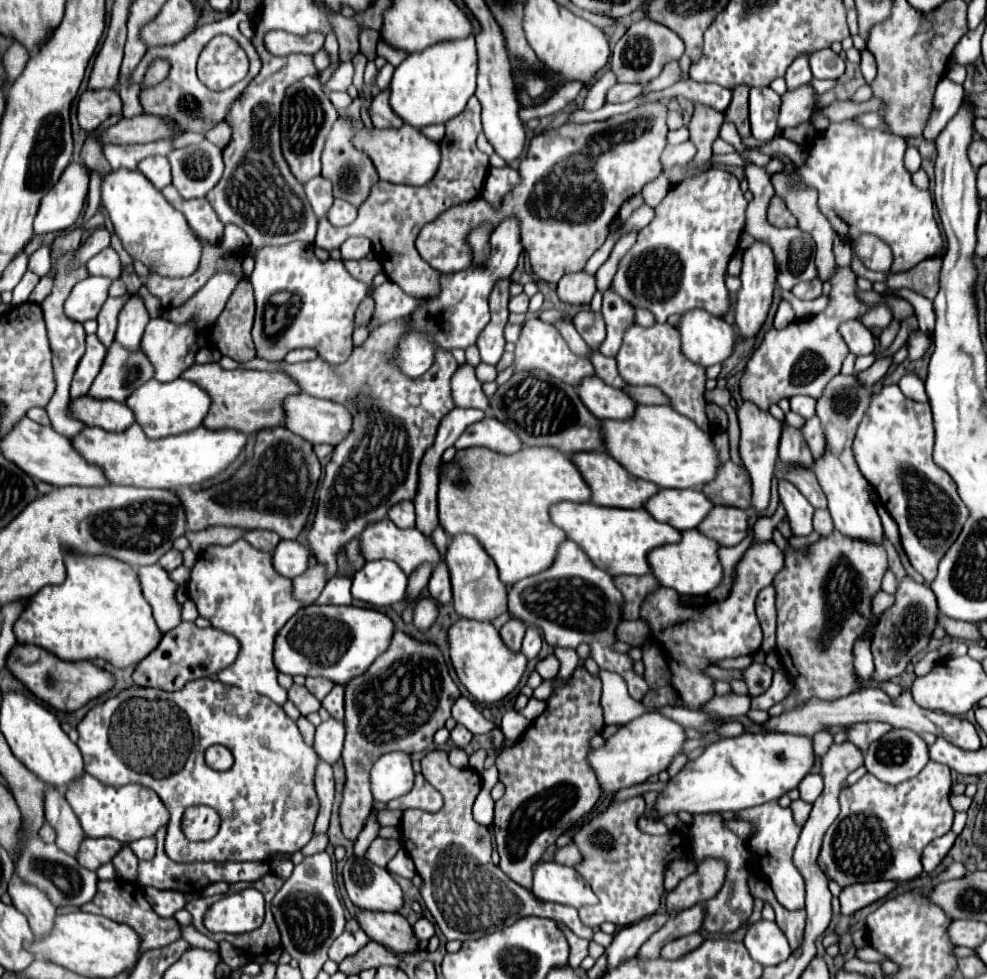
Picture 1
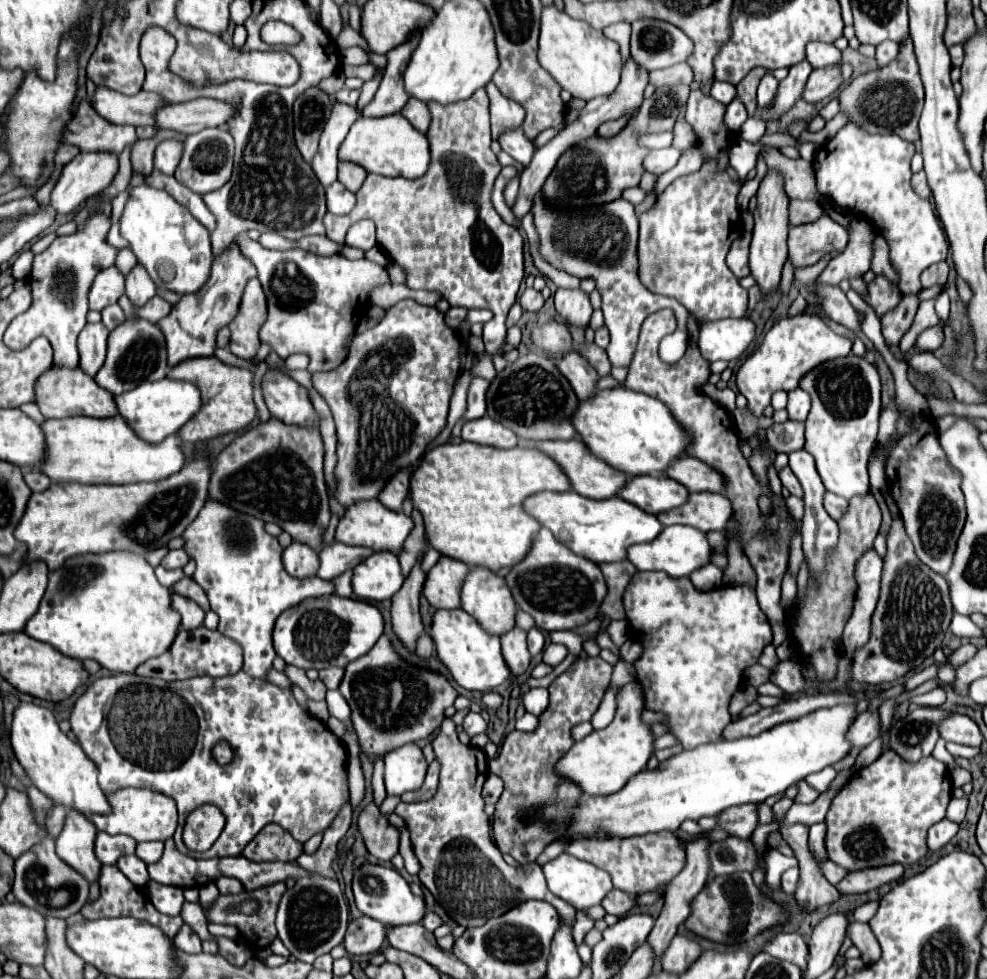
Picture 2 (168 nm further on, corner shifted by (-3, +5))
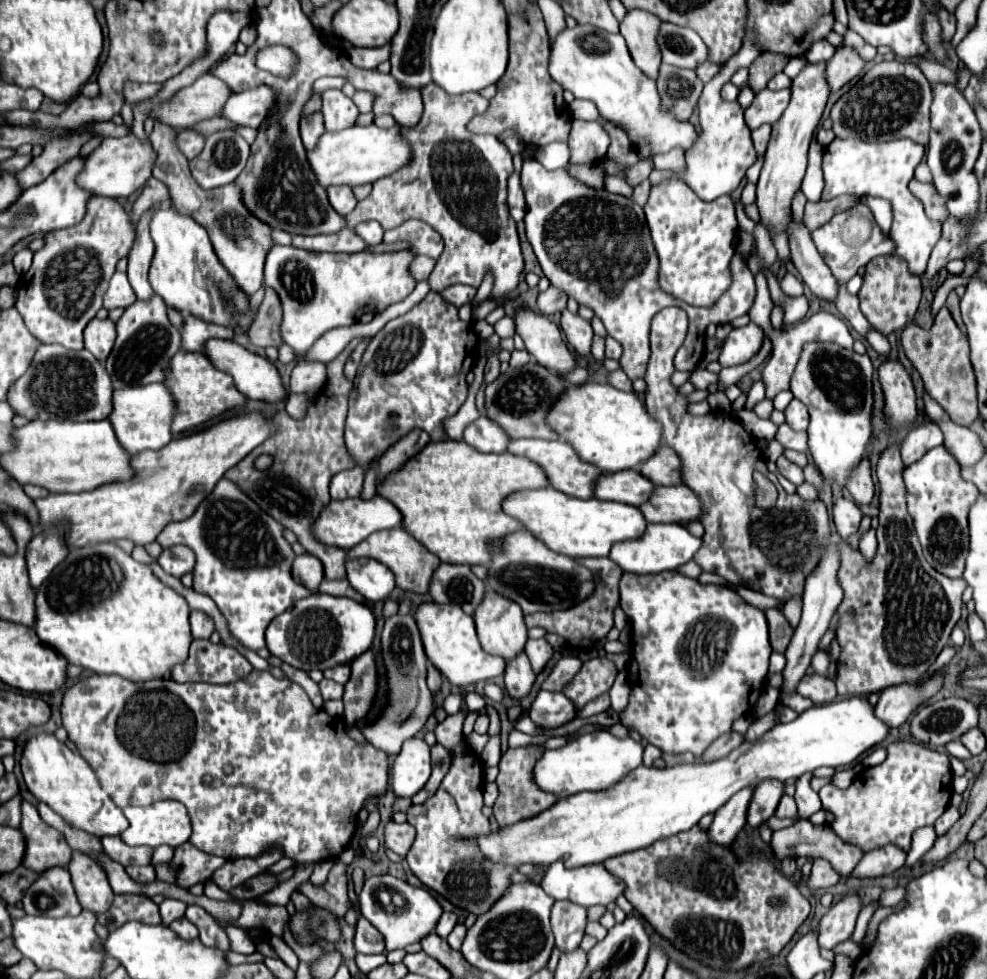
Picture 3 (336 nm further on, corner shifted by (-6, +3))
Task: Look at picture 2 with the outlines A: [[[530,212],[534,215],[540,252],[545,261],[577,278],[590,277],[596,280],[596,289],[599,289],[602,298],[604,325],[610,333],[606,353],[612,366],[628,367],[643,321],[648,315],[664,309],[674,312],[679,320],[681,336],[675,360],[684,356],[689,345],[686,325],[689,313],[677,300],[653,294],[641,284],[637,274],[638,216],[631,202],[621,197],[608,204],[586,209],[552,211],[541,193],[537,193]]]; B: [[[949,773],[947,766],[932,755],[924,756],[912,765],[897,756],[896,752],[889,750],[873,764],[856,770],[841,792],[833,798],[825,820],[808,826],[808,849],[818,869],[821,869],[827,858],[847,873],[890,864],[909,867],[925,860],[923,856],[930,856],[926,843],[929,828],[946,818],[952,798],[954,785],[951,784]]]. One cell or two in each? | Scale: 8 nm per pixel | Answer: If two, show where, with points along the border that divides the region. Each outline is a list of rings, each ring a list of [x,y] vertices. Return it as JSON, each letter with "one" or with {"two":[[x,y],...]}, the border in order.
{"A":"one","B":{"two":[[824,821],[824,846],[825,854],[828,857]]}}

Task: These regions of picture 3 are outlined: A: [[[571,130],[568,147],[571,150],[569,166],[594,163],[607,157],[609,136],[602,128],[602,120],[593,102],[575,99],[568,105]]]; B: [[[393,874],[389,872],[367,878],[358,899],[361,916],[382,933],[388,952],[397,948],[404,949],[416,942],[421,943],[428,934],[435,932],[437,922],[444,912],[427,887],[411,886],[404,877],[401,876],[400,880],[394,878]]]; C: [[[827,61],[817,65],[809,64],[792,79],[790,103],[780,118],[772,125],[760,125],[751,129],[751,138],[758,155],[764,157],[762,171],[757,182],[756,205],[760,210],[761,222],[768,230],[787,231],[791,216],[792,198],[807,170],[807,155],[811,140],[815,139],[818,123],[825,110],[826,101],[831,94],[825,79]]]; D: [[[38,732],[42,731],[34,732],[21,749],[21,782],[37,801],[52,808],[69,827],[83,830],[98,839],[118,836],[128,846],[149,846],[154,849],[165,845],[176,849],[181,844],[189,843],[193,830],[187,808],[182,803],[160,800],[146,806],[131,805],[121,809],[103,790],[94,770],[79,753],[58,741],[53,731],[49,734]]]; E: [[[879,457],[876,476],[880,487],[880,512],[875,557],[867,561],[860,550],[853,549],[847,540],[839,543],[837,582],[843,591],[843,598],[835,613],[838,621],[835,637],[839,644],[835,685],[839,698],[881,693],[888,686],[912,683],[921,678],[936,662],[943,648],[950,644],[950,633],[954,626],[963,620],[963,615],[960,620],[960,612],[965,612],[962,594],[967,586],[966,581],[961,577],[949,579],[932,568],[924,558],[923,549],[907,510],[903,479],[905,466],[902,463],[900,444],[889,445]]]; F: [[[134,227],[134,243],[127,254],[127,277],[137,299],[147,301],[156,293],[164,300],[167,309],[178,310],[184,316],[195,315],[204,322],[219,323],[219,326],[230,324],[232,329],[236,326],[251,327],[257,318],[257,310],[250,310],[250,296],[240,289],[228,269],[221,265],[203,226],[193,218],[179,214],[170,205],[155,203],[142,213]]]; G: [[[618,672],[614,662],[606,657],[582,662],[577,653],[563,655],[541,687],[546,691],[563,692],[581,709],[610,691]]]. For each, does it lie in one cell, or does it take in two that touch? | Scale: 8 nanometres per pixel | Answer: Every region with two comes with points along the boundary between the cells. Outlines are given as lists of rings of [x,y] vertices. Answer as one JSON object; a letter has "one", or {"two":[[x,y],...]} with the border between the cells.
{"A":{"two":[[571,119],[585,120],[599,120]]},"B":"one","C":{"two":[[771,125],[766,148],[763,153],[764,156]]},"D":{"two":[[123,809],[122,811],[128,824],[119,837]]},"E":"one","F":{"two":[[162,206],[151,215],[148,222],[149,234],[154,245],[148,280],[154,292]]},"G":{"two":[[583,662],[581,668],[563,688],[563,691]]}}

